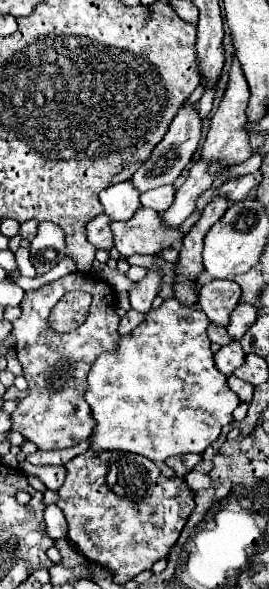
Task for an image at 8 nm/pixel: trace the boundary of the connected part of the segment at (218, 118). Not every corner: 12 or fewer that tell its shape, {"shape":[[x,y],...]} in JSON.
{"shape":[[235,58],[199,160],[239,164],[249,86]]}

